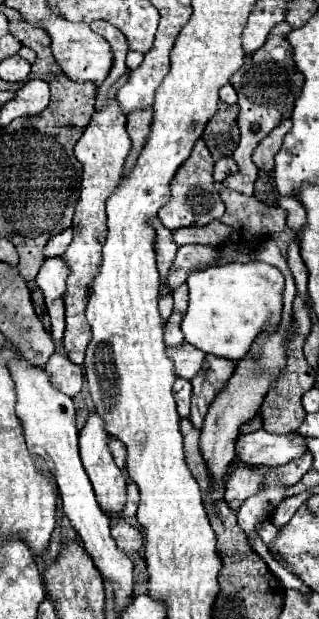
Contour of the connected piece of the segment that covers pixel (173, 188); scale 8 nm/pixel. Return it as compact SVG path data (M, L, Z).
M200 138L190 154L190 158L184 162L184 166L180 166L170 182L170 200L166 202L166 206L162 206L162 210L158 210L158 218L162 220L162 224L168 230L178 230L184 226L206 226L208 222L220 218L224 214L224 204L220 200L220 196L214 196L214 178L212 178L212 168L214 168L214 160L204 144L204 140Z

